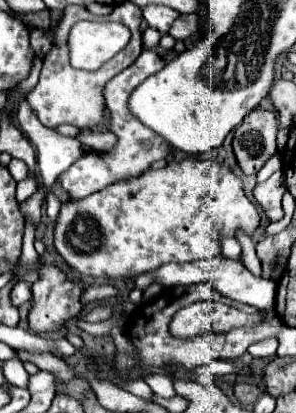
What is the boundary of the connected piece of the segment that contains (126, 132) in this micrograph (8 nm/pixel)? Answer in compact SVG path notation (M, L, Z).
M142 51L140 57L134 61L134 65L126 67L122 73L118 73L110 83L106 83L104 89L104 101L106 101L106 111L108 111L108 127L110 131L118 137L116 145L108 151L88 151L84 157L80 157L76 163L72 163L62 175L58 175L60 187L68 193L68 199L78 201L84 199L96 191L102 191L104 187L118 183L118 181L128 181L132 177L140 177L150 169L150 165L158 159L164 159L170 153L170 143L162 141L154 131L144 127L140 121L136 121L128 113L128 97L130 93L150 75L158 73L164 67L164 59L154 51Z

